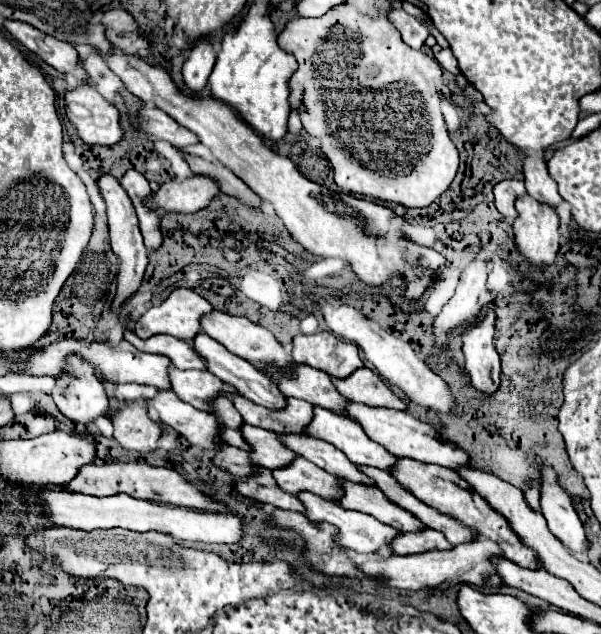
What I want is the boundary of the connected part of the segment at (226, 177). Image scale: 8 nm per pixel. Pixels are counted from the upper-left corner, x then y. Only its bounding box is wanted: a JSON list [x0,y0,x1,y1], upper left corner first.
[180,149,260,207]

